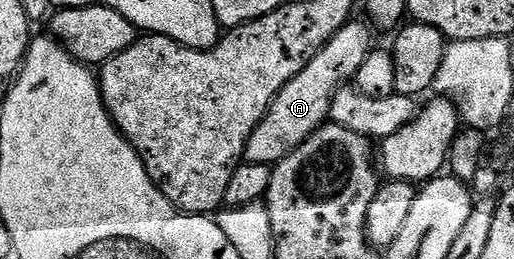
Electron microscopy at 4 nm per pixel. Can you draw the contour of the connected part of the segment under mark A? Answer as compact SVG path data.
M366 22L363 23L346 23L319 50L317 57L313 57L311 64L301 69L301 73L290 79L285 89L281 89L281 93L277 93L261 125L257 125L257 129L249 137L246 162L268 165L280 163L282 159L288 159L302 143L309 141L309 137L317 128L328 122L333 97L339 92L340 87L354 80L361 65L365 65L365 61L376 46L376 32Z

